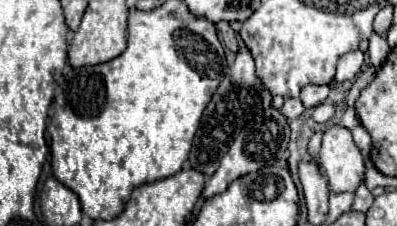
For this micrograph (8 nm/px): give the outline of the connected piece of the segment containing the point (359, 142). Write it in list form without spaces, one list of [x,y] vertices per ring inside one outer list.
[[[356,126],[356,128],[352,130],[352,136],[354,136],[356,146],[362,150],[362,154],[368,156],[368,154],[370,154],[370,136],[368,136],[368,132],[366,132],[362,126]]]

